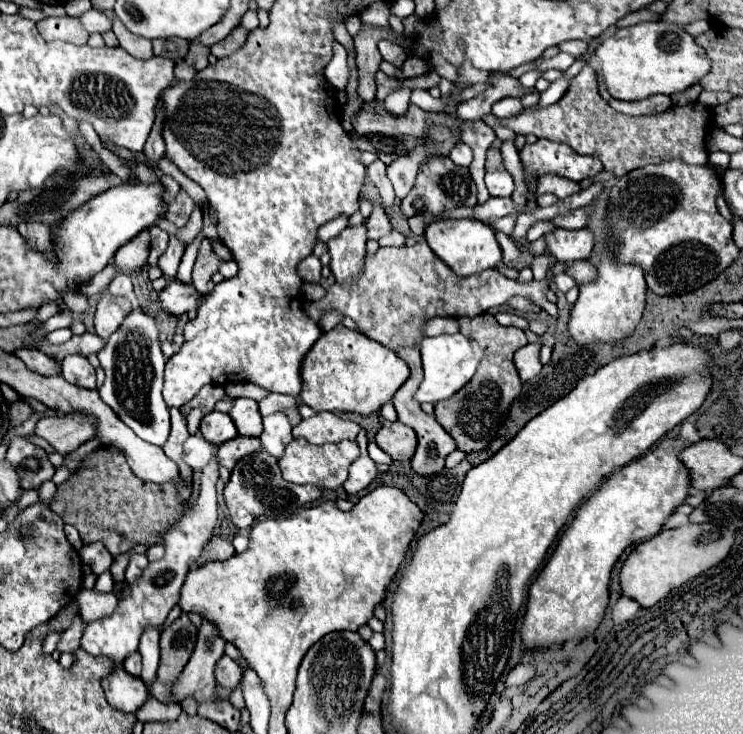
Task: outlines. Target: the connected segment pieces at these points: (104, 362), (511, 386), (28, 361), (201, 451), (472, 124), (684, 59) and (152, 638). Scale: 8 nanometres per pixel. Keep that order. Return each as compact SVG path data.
M133 308L125 316L125 322L121 322L121 326L109 336L97 358L105 370L105 384L99 388L101 398L141 440L163 446L169 436L169 410L161 396L167 358L161 352L159 330L149 310Z
M479 314L475 318L459 318L461 334L473 338L483 348L481 368L473 376L469 386L463 386L453 398L441 400L435 404L435 418L449 436L455 438L455 444L463 452L485 450L487 444L497 436L511 402L521 394L521 380L513 364L513 354L527 344L525 332L513 326L501 326L491 314Z
M21 348L17 350L15 354L17 358L21 358L25 362L25 366L37 374L43 374L43 376L55 376L59 374L59 364L49 358L47 354L41 354L41 350L33 350L33 348Z
M201 434L189 436L183 444L183 462L189 464L197 472L197 470L205 468L211 458L215 458L215 450L217 450L217 446L207 442Z
M461 120L461 140L473 148L475 158L473 158L469 170L477 184L477 204L485 204L491 198L491 194L487 192L485 182L483 182L483 176L485 176L483 166L485 166L485 152L493 144L495 132L487 130L487 124L483 120Z
M641 22L629 28L617 30L613 36L609 36L599 48L597 58L601 60L603 78L607 84L607 90L617 100L643 100L653 94L677 94L687 90L689 86L697 84L711 68L711 60L705 54L701 46L695 44L693 36L689 36L681 26L669 24L669 22Z
M159 628L145 630L139 640L139 654L143 656L143 672L141 680L149 686L155 676L157 676L157 666L159 666Z

